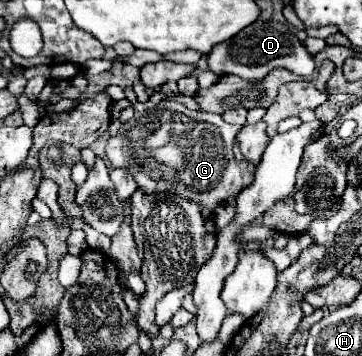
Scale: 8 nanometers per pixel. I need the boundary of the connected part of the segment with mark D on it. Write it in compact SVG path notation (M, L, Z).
M257 20L245 30L241 30L237 36L233 36L229 42L217 44L207 54L209 70L217 76L221 74L235 74L247 80L261 80L267 76L273 68L289 68L293 74L311 76L315 72L315 60L313 54L307 52L303 42L297 38L297 30L287 22L277 20Z

